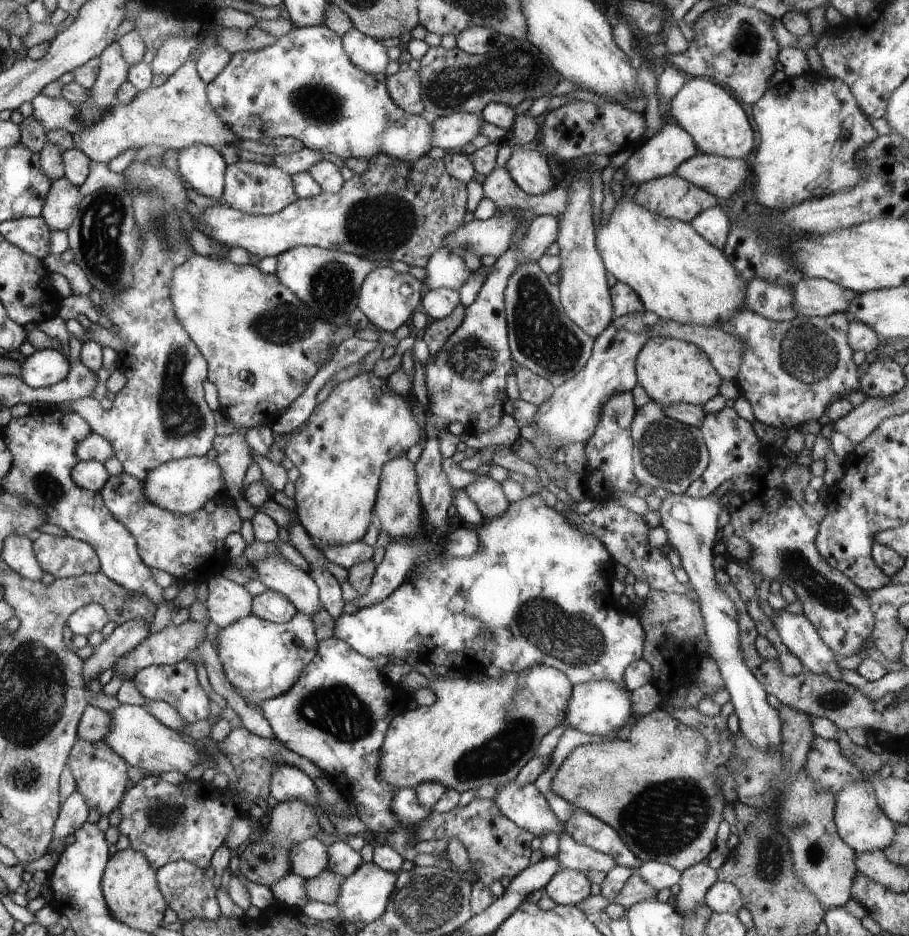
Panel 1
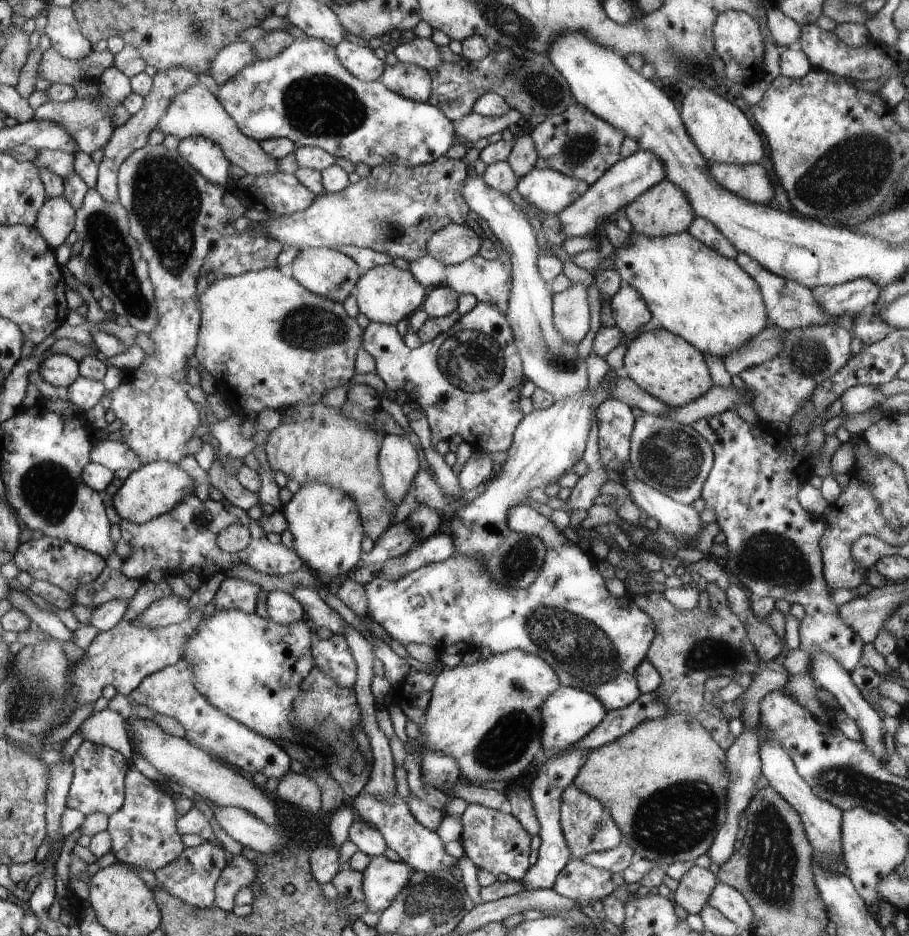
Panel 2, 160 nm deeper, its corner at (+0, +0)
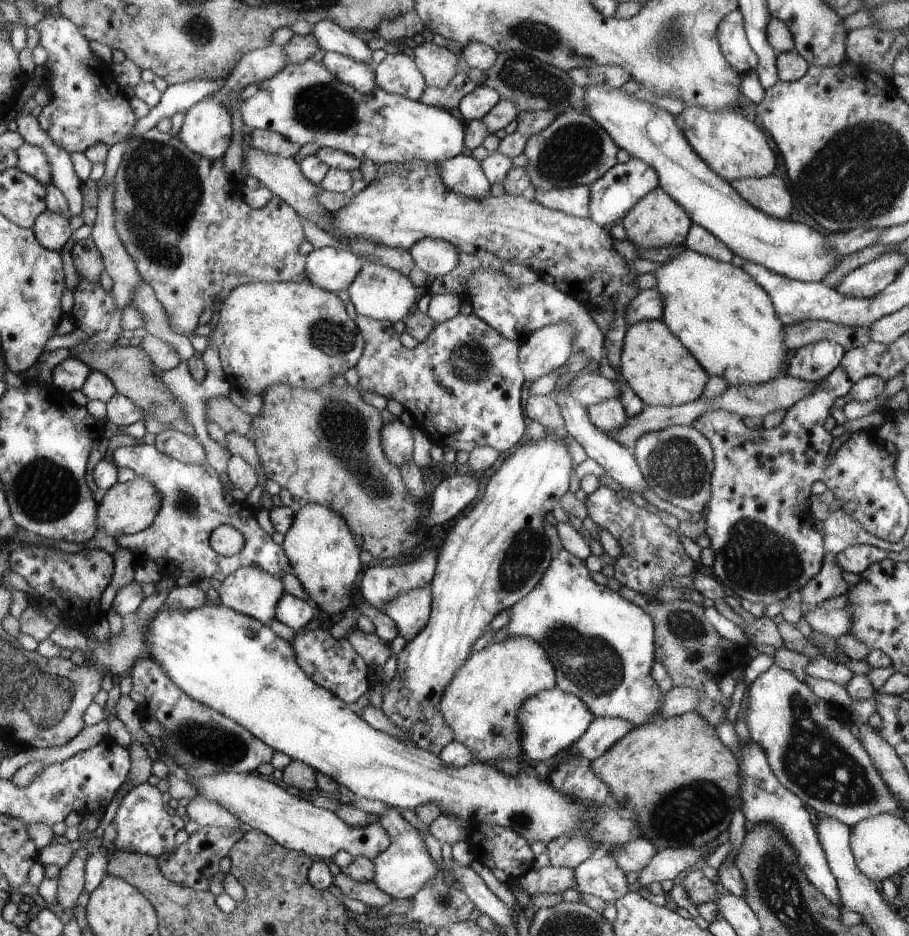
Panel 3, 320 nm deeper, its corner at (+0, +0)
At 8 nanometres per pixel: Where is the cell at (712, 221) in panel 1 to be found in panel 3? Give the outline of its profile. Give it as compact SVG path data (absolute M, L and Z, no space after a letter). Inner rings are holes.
M692 225L684 241L686 248L716 260L730 263L736 256L725 244L711 235L703 226Z

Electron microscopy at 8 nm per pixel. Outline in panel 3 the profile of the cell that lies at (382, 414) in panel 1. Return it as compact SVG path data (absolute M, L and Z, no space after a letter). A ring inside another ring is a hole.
M314 503L296 508L292 526L281 546L290 558L291 573L308 594L308 602L332 618L353 606L352 584L362 570L362 562L358 558L361 548L343 516L331 508Z

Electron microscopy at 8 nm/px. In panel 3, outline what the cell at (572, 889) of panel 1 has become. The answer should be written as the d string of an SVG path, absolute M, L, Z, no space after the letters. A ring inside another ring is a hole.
M589 857L573 869L578 892L588 893L607 903L614 902L630 892L626 871L617 865L615 858Z

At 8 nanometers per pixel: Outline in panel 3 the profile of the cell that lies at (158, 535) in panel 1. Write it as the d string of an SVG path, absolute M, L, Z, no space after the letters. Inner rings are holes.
M146 443L138 446L122 444L113 450L112 458L119 468L130 468L136 476L152 480L163 494L162 508L147 529L116 539L122 548L132 552L137 564L152 560L158 564L162 577L174 578L174 582L178 578L190 578L193 584L204 578L222 582L240 567L256 567L279 579L282 574L291 572L288 554L282 546L276 546L270 540L268 532L258 526L252 510L238 504L238 501L226 504L226 494L215 470L210 476L208 470L200 468L200 465L180 462ZM220 525L233 526L245 538L243 548L231 557L219 555L208 542L212 531Z

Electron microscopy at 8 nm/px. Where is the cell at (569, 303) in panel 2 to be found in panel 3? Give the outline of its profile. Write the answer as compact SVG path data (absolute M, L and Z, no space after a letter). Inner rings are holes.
M571 321L534 331L519 350L523 374L530 384L564 365L573 353L575 326Z

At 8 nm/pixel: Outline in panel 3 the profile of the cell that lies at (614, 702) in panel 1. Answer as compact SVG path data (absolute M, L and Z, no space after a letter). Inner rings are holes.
M557 686L540 691L534 697L528 697L519 710L519 726L523 730L523 759L539 764L560 755L587 731L596 717L577 696L565 693Z

